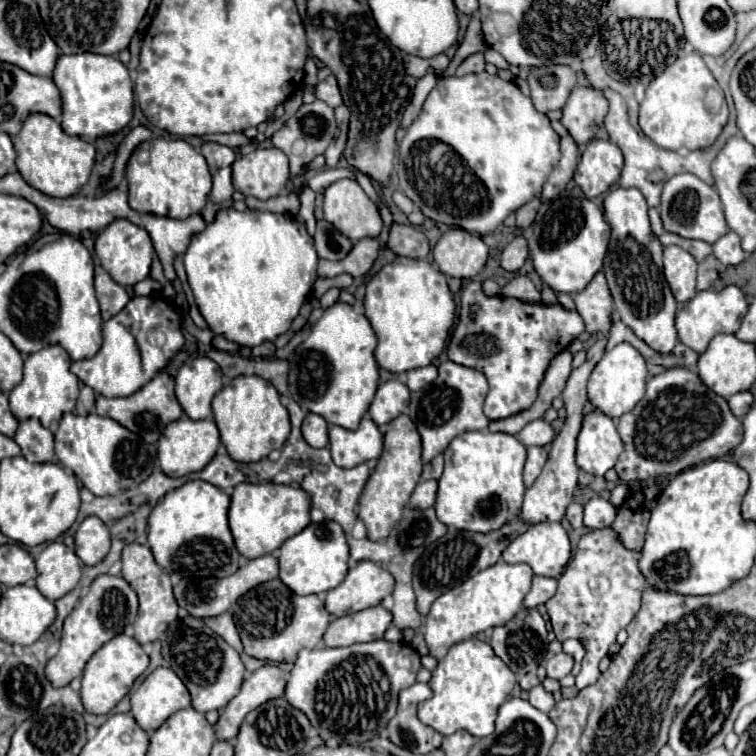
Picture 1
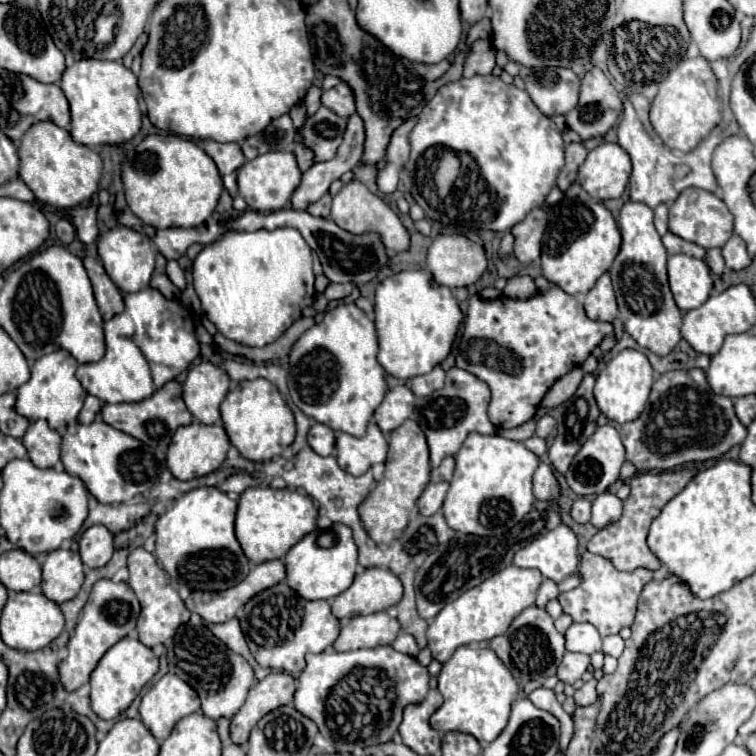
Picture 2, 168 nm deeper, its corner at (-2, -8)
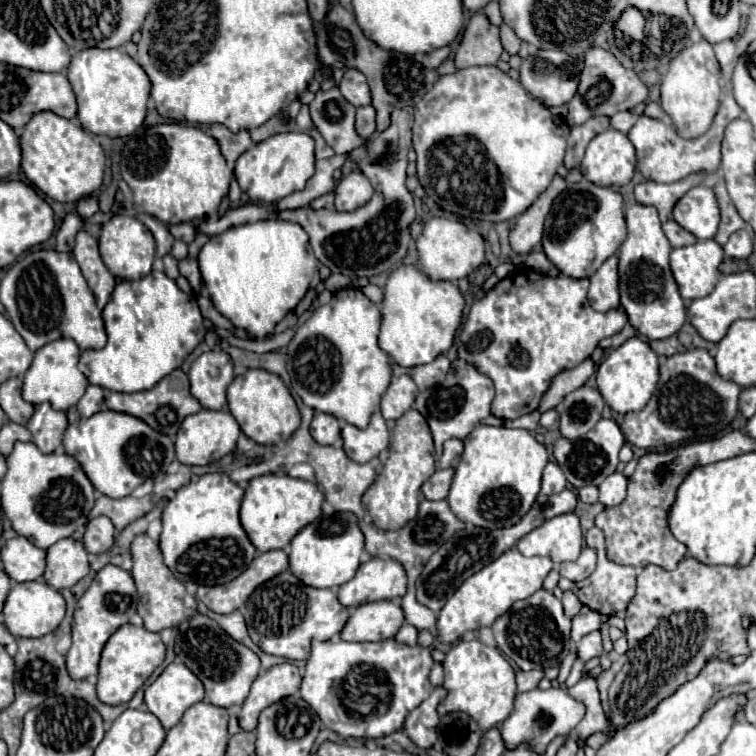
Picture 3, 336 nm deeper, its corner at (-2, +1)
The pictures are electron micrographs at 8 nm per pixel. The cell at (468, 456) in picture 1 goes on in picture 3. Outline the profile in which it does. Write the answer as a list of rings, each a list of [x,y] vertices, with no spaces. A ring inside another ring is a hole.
[[[478,424],[474,432],[464,438],[464,454],[446,500],[462,522],[488,530],[514,526],[532,508],[540,492],[540,478],[546,464],[548,452],[532,432]]]

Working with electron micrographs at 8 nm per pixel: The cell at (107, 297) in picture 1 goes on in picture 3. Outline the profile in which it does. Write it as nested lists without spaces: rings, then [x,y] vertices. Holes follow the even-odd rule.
[[[80,230],[76,236],[76,246],[72,250],[72,256],[78,262],[90,290],[94,292],[98,308],[104,308],[106,302],[110,300],[116,280],[108,272],[108,268],[104,266],[100,254],[98,254],[98,240],[92,238],[90,234],[86,234],[84,230]]]

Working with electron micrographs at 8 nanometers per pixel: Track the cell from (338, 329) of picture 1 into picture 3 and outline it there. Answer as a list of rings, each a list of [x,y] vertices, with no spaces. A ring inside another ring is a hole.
[[[344,288],[296,328],[288,344],[288,374],[306,406],[358,428],[368,426],[392,378],[390,356],[378,346],[380,320],[378,304],[370,302],[358,288]]]

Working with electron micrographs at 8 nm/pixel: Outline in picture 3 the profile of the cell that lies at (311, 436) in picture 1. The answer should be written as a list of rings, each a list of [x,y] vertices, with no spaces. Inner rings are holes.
[[[316,414],[310,432],[318,444],[334,444],[340,438],[340,422],[330,414]]]

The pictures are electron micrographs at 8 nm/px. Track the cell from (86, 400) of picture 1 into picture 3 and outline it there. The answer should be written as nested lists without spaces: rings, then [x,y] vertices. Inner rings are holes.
[[[88,386],[86,394],[78,402],[78,412],[82,416],[90,416],[104,408],[104,390],[100,386]]]

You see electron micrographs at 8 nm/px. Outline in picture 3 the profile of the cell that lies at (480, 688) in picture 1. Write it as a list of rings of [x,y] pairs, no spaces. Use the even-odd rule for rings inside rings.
[[[480,640],[472,642],[456,642],[448,652],[444,660],[444,688],[448,690],[446,700],[438,706],[440,714],[450,712],[466,712],[470,714],[476,724],[486,732],[498,724],[502,724],[512,708],[516,698],[516,680],[514,680],[514,668],[508,664],[508,660],[500,654],[498,648],[486,646]]]

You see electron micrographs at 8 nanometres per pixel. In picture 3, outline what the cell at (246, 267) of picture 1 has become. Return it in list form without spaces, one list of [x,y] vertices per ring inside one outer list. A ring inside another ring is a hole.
[[[258,220],[212,236],[200,250],[198,264],[216,310],[236,328],[248,330],[250,336],[264,338],[304,298],[318,260],[300,224]]]

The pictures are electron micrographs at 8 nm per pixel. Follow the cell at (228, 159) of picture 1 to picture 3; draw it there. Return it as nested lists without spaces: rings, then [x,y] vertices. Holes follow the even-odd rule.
[[[212,124],[210,126],[210,136],[214,136],[218,140],[220,150],[222,150],[226,162],[230,164],[230,168],[234,166],[238,156],[252,146],[252,138],[250,138],[248,130],[240,130],[240,132],[234,134],[222,124]]]

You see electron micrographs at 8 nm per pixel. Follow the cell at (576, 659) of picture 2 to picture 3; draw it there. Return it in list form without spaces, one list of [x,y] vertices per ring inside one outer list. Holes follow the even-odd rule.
[[[594,630],[588,636],[584,636],[580,642],[576,642],[574,648],[578,652],[578,658],[582,658],[584,662],[588,662],[594,656],[600,656],[602,654],[602,634],[600,634],[600,630]]]

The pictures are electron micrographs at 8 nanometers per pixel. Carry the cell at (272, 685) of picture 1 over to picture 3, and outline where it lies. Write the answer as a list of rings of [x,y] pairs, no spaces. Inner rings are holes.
[[[284,662],[278,666],[272,666],[270,670],[262,672],[252,688],[248,698],[242,704],[242,712],[240,712],[240,726],[242,730],[254,730],[258,724],[258,716],[264,708],[268,708],[270,704],[292,696],[300,690],[300,670],[298,666]]]

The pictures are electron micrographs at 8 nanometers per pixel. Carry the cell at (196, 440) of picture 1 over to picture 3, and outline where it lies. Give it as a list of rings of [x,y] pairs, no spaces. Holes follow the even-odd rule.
[[[202,408],[200,412],[188,416],[182,422],[182,428],[178,430],[178,436],[176,436],[176,456],[182,464],[206,466],[206,464],[230,454],[232,450],[236,450],[236,440],[240,434],[242,434],[242,430],[240,430],[236,418],[228,410]]]

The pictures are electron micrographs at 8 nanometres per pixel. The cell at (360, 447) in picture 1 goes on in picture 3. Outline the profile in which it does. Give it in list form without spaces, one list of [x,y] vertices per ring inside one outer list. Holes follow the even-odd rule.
[[[376,412],[364,430],[360,430],[352,424],[344,424],[342,438],[344,438],[346,456],[354,462],[364,464],[388,448],[390,432],[388,432],[388,426],[386,426],[386,420],[382,418],[382,414]]]

